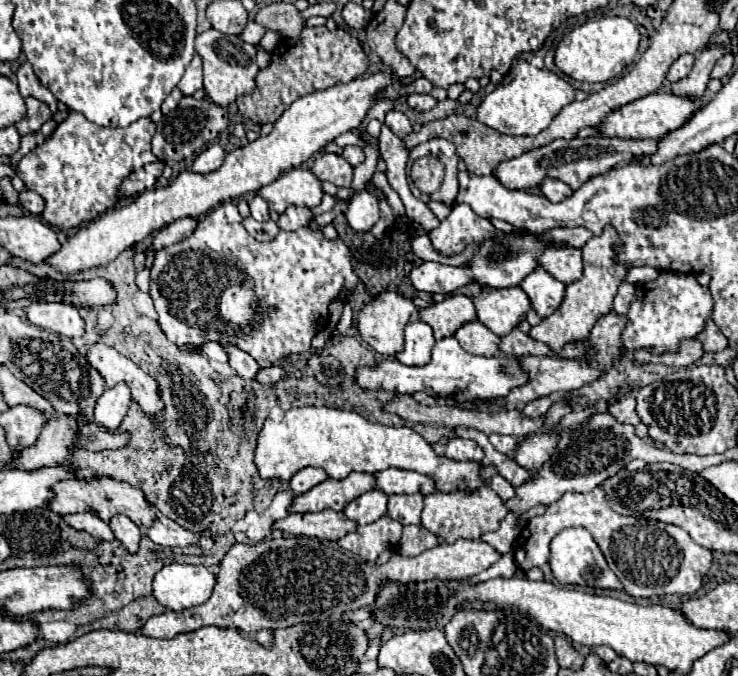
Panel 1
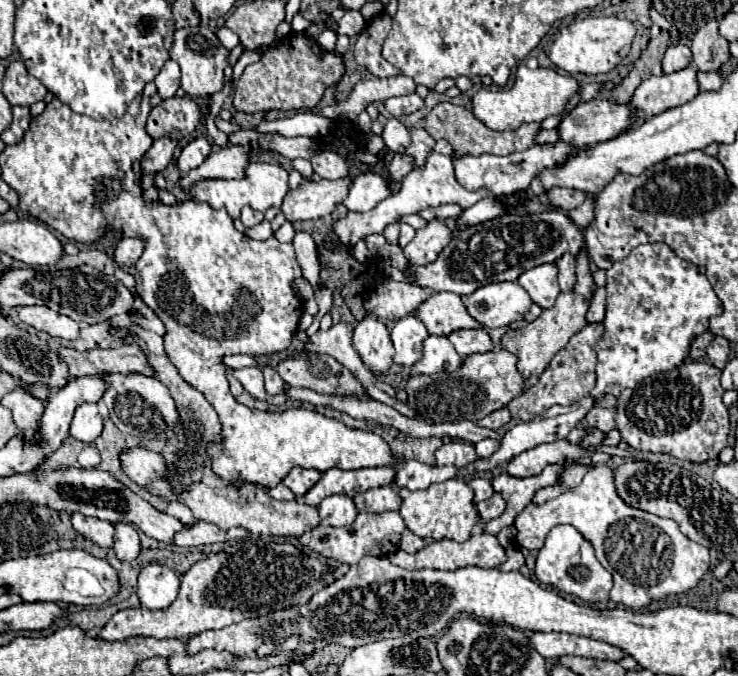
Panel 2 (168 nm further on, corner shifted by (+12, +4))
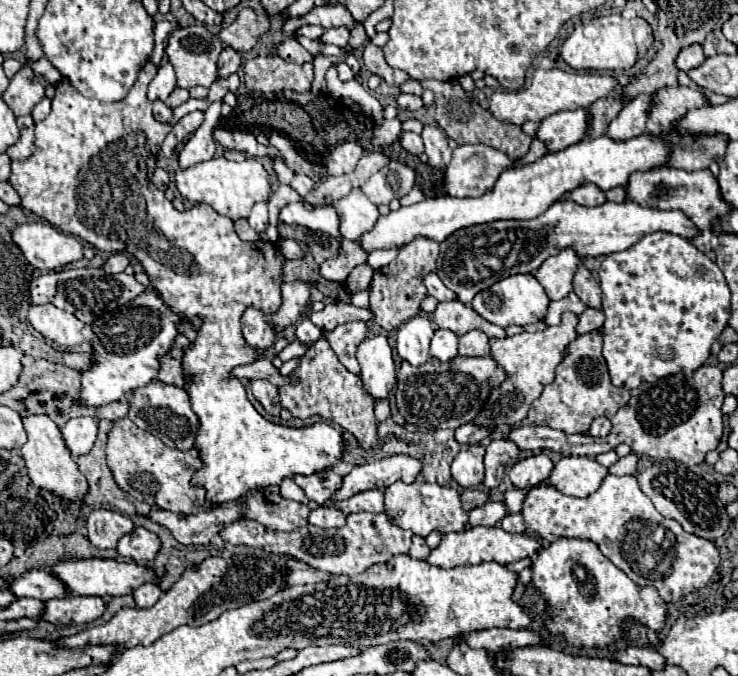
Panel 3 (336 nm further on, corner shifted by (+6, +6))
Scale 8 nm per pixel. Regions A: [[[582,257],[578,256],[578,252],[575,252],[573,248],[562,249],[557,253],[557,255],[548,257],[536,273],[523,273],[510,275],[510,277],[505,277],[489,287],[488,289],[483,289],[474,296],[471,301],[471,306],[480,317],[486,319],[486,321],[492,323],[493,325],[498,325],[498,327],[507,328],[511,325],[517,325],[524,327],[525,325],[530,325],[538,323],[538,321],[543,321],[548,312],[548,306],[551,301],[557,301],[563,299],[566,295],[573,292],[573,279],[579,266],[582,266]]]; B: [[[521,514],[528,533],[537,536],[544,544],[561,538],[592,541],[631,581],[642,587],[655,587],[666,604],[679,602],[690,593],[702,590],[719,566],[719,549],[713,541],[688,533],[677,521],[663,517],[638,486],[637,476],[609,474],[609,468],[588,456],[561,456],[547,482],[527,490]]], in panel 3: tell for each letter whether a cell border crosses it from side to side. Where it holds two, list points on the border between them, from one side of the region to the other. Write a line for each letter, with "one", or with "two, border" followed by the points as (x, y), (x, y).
A: two, border (532, 274), (537, 278), (545, 294), (551, 300)
B: two, border (609, 474), (595, 490), (584, 497), (565, 494), (552, 484), (546, 483)

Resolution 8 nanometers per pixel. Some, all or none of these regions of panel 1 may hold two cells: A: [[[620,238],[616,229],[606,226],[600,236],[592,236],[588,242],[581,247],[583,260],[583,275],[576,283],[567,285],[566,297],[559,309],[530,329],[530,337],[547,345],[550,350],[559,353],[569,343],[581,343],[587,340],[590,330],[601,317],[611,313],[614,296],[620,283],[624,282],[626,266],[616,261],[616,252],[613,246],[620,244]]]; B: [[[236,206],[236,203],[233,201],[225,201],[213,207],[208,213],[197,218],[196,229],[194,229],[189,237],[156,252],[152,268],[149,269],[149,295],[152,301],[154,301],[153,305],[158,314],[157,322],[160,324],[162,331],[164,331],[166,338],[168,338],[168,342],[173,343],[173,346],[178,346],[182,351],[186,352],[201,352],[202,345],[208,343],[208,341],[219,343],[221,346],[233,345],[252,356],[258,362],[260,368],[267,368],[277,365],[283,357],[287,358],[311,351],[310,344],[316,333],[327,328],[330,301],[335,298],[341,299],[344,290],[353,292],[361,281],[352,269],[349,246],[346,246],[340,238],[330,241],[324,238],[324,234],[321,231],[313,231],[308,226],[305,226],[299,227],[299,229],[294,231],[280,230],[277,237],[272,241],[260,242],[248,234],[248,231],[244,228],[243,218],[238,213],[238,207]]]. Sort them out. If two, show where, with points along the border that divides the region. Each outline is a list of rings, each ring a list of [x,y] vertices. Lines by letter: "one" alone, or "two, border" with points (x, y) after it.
A: one
B: one

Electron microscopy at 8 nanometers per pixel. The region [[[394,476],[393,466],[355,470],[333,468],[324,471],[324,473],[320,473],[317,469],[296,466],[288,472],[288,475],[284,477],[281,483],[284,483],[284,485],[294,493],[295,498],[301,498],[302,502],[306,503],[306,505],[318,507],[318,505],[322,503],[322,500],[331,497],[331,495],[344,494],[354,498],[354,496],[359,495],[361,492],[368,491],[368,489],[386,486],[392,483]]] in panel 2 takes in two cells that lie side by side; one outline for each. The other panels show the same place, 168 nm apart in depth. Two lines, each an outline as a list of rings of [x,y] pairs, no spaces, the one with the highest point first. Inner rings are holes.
[[[296,466],[288,472],[281,483],[284,483],[294,493],[295,498],[302,498],[302,495],[305,495],[308,489],[312,488],[321,478],[322,473],[317,469]]]
[[[393,466],[362,468],[355,470],[328,469],[322,473],[322,478],[305,495],[302,502],[318,507],[322,500],[331,495],[344,494],[353,497],[361,492],[376,487],[383,487],[394,480]]]

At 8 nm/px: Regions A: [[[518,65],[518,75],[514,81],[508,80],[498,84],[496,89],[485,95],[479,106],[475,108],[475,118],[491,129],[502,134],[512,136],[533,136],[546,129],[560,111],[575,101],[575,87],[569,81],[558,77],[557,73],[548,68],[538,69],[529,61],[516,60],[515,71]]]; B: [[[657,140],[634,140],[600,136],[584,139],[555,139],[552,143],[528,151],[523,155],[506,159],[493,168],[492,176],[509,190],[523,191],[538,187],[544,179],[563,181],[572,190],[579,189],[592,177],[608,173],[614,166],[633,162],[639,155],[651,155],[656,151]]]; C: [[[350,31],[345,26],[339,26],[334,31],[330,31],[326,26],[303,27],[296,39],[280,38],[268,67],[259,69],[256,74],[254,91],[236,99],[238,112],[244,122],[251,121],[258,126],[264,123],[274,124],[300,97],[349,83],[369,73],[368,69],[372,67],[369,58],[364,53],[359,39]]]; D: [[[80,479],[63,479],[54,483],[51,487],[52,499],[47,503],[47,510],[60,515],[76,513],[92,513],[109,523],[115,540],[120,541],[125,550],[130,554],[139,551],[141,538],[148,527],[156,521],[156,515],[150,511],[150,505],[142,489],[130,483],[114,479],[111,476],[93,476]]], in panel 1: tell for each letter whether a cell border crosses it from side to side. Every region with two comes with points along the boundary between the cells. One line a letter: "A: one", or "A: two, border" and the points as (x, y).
A: one
B: one
C: one
D: two, border (109, 522), (116, 514), (123, 514), (143, 533)

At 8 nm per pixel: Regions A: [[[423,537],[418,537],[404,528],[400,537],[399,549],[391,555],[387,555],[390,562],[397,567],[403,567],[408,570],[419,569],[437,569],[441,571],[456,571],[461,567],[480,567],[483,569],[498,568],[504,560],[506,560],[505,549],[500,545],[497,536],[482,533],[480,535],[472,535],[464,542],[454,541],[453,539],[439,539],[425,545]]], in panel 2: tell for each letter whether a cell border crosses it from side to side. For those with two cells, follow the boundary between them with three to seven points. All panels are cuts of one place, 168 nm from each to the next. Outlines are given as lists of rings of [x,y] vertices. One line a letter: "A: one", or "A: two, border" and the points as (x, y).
A: two, border (425, 546), (414, 552), (399, 549)

